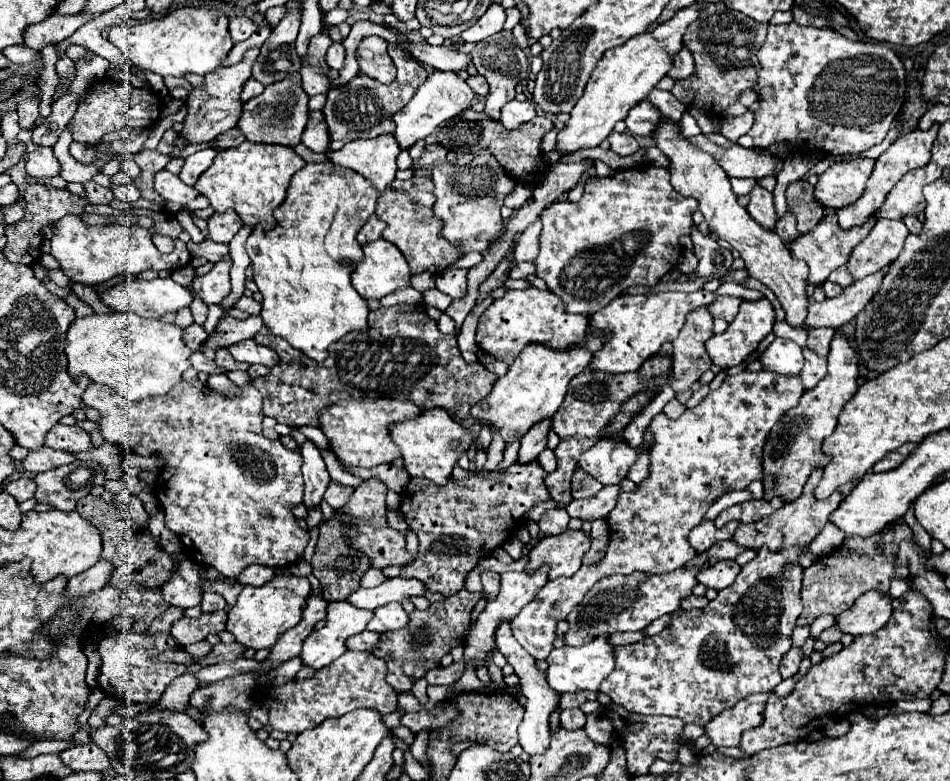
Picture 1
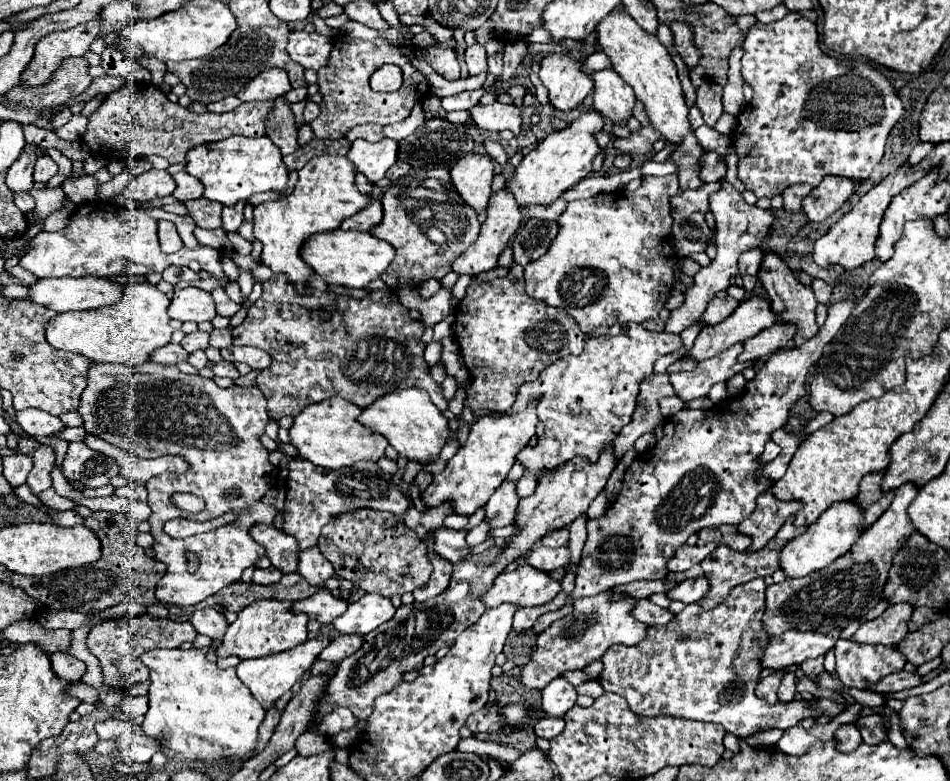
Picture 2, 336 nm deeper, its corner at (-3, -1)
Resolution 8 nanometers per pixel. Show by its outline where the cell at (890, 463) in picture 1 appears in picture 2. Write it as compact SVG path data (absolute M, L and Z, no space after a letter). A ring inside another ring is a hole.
M884 471L870 473L860 483L860 493L858 493L856 501L866 509L864 527L872 525L890 507L890 503L894 499L894 491L882 491L882 487L880 487L882 477L884 477Z

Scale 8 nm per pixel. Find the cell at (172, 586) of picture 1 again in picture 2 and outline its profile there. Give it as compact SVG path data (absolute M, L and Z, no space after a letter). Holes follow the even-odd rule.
M198 609L192 613L190 617L194 629L200 633L200 635L208 635L210 639L222 639L228 623L224 619L224 613L216 611L216 609Z

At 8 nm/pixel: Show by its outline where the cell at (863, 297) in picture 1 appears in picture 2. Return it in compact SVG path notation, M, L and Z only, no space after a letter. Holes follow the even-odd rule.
M776 323L774 327L768 327L766 331L760 331L758 335L746 339L740 361L754 361L764 355L770 355L784 347L788 341L792 341L794 335L796 327L790 327L790 323Z

